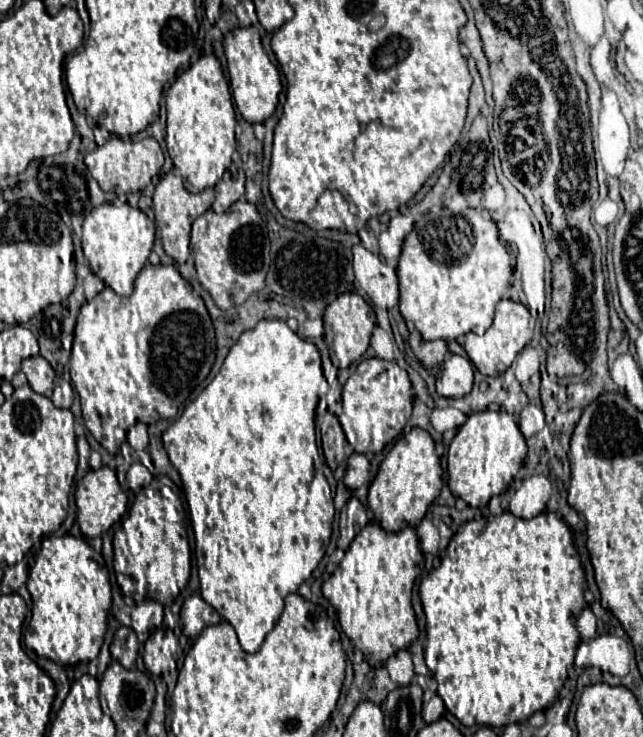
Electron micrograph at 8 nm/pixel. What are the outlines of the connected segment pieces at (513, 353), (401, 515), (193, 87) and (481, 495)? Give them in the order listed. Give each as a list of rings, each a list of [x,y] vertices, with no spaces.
[[[503,299],[497,305],[495,311],[495,321],[493,325],[485,331],[485,335],[475,335],[469,333],[465,337],[465,351],[471,359],[471,363],[483,373],[483,375],[501,375],[503,371],[509,369],[509,365],[513,363],[513,359],[517,357],[517,353],[531,341],[533,337],[533,327],[535,327],[535,319],[531,317],[531,313],[527,311],[525,305],[511,301],[511,299]]]
[[[413,427],[405,433],[387,457],[381,461],[379,473],[369,487],[369,507],[375,513],[375,519],[387,531],[399,531],[405,525],[417,527],[419,521],[425,517],[429,505],[439,497],[441,491],[441,457],[435,451],[435,441],[425,429]]]
[[[213,51],[199,57],[187,71],[179,73],[165,93],[167,103],[167,151],[173,159],[175,173],[183,177],[185,189],[199,193],[215,187],[225,169],[231,165],[235,151],[235,109],[219,59]]]
[[[479,411],[471,413],[467,423],[459,427],[447,453],[449,489],[471,507],[485,507],[491,497],[501,495],[517,475],[527,455],[525,437],[517,421],[507,411]]]

